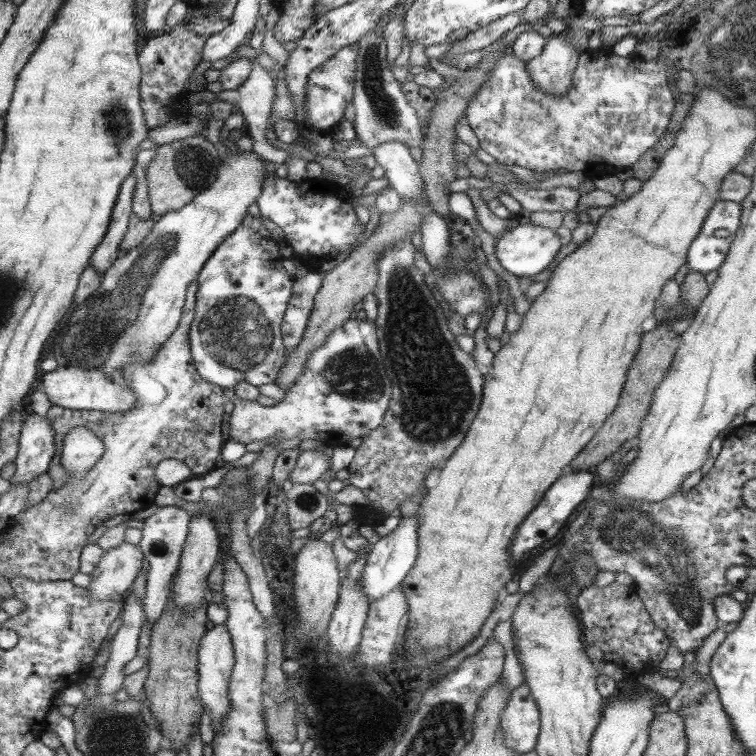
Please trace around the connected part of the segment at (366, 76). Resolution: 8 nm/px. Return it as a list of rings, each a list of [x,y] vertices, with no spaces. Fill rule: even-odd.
[[[377,30],[368,32],[357,43],[355,59],[355,84],[353,104],[355,110],[354,128],[359,141],[373,152],[373,148],[384,142],[402,142],[412,147],[421,147],[425,130],[420,124],[416,110],[404,96],[401,83],[388,70],[387,45],[383,34]]]

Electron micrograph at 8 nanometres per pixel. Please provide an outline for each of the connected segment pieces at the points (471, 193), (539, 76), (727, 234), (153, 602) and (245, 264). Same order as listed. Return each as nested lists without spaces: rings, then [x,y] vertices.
[[[468,189],[467,194],[473,202],[475,214],[477,215],[482,228],[484,228],[486,232],[490,232],[492,236],[495,236],[495,238],[498,238],[499,235],[506,232],[506,230],[514,228],[516,224],[528,221],[527,215],[523,212],[520,214],[513,214],[506,219],[498,219],[497,216],[494,215],[494,213],[492,213],[489,209],[487,202],[481,200],[481,191],[476,189]]]
[[[564,31],[561,34],[552,34],[542,53],[528,62],[527,67],[533,82],[544,93],[548,93],[548,95],[564,95],[570,89],[580,56],[581,54],[578,53],[578,50],[571,44],[570,40],[567,40],[567,32]]]
[[[716,200],[704,218],[703,228],[688,249],[687,263],[691,272],[702,275],[716,270],[727,260],[732,241],[738,236],[740,205],[730,200]]]
[[[160,507],[154,515],[144,521],[143,536],[140,548],[144,559],[150,564],[148,569],[146,597],[144,598],[144,613],[148,626],[152,629],[163,611],[170,596],[172,578],[177,573],[182,550],[189,534],[191,515],[176,507]]]
[[[248,214],[239,228],[224,238],[196,278],[199,293],[196,316],[191,326],[191,354],[198,374],[220,388],[234,388],[238,382],[248,382],[258,387],[272,384],[287,360],[282,324],[295,283],[282,268],[282,256],[278,254],[276,258],[276,252],[270,252],[278,250],[278,244],[270,236],[260,236],[268,234],[260,221],[260,218]]]

